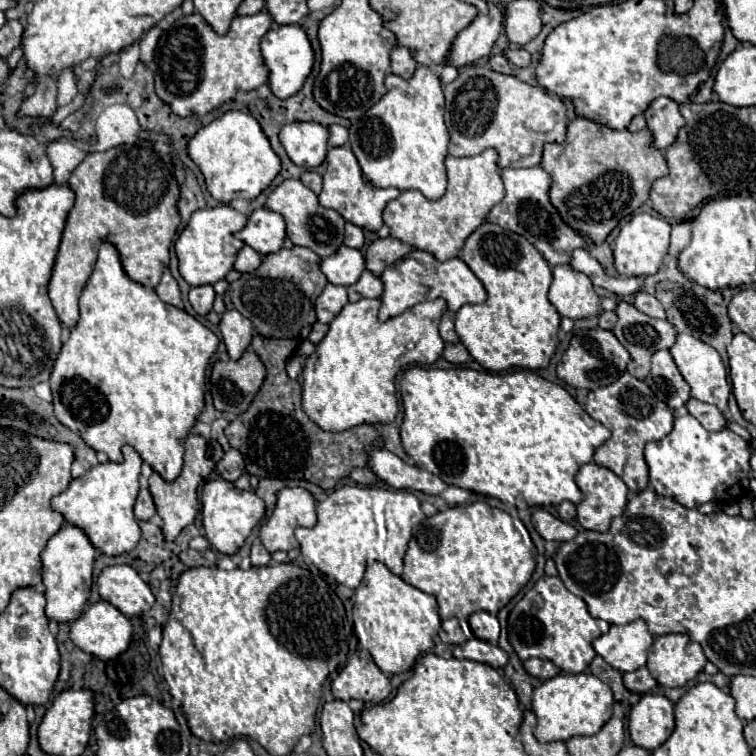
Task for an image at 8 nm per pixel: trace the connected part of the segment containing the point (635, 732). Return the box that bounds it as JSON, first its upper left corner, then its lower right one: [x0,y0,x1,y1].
[628,694,674,752]

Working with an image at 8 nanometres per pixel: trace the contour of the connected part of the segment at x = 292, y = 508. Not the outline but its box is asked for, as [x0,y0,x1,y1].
[260,488,316,552]

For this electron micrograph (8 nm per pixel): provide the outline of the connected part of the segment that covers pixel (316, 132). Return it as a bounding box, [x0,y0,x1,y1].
[278,122,328,168]

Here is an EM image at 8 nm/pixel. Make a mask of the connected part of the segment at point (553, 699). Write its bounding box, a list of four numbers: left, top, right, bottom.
[532,674,612,742]

